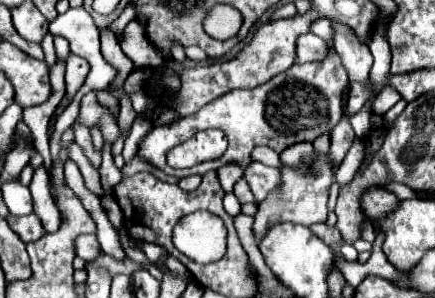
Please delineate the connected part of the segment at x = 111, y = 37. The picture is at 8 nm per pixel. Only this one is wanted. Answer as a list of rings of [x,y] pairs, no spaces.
[[[106,27],[106,29],[100,29],[100,39],[102,39],[102,57],[104,57],[110,65],[114,65],[114,67],[118,69],[118,75],[116,75],[116,79],[112,81],[114,91],[118,91],[118,89],[122,89],[126,77],[132,73],[134,63],[122,53],[116,35],[114,35],[108,27]]]

